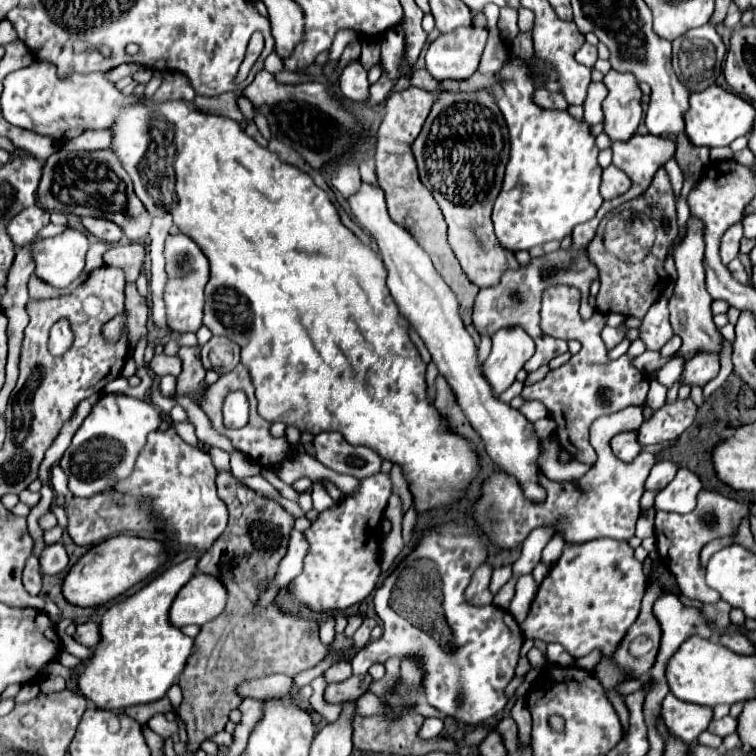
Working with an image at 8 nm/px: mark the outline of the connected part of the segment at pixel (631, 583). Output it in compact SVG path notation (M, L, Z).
M601 538L585 542L583 546L565 546L559 562L549 570L547 578L539 586L537 595L529 610L529 616L521 622L521 630L527 638L539 639L546 643L559 642L573 658L589 654L593 648L601 648L603 656L611 656L615 646L621 642L629 626L635 622L641 598L647 586L641 562L635 560L633 550L627 542L615 542Z

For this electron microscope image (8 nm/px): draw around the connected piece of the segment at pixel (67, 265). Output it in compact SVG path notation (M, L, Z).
M77 230L77 242L61 242L61 246L55 246L55 242L37 242L33 244L33 254L35 254L35 276L41 280L49 282L55 288L67 288L73 280L79 278L79 274L85 268L85 254L91 246L91 240L85 232Z

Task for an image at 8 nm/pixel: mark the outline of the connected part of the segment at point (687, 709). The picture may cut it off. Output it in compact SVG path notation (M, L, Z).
M669 692L661 704L661 716L667 732L689 746L703 730L707 730L711 722L711 708L683 702Z

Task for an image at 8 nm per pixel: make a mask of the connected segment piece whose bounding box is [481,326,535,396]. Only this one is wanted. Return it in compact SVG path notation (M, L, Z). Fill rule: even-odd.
M507 328L493 334L493 348L483 362L483 378L489 382L495 396L503 394L513 382L517 372L533 356L533 340L523 328Z

